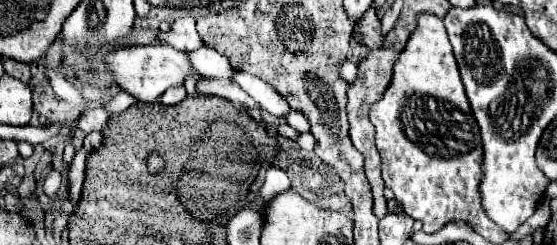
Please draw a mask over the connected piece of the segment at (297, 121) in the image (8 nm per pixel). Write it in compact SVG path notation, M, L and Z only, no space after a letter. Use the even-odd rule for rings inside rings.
M291 111L291 113L287 115L287 125L291 125L293 129L297 129L299 133L309 131L309 123L307 123L307 119L305 119L299 111Z

